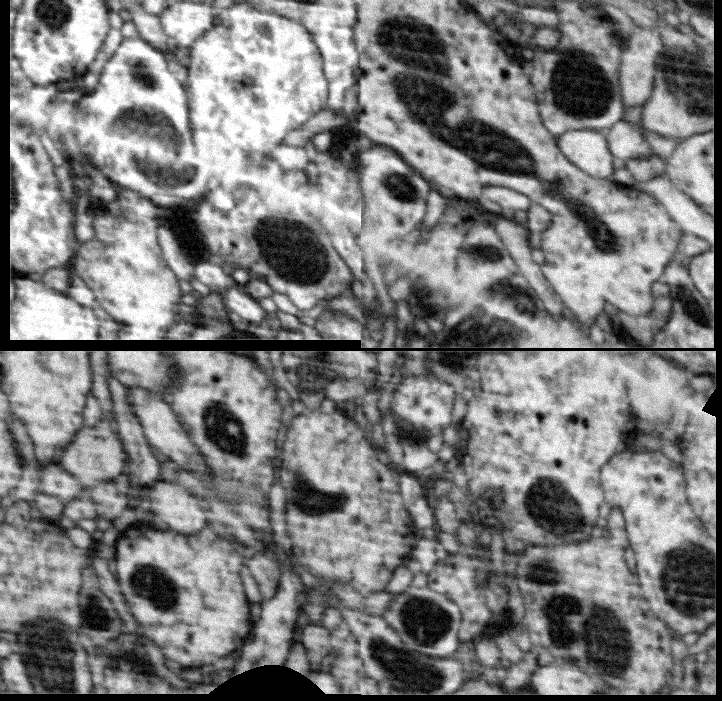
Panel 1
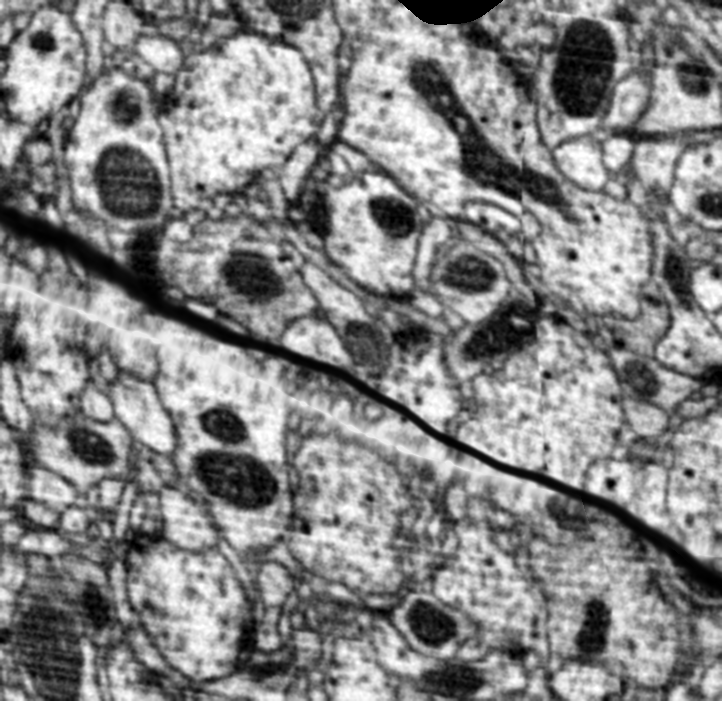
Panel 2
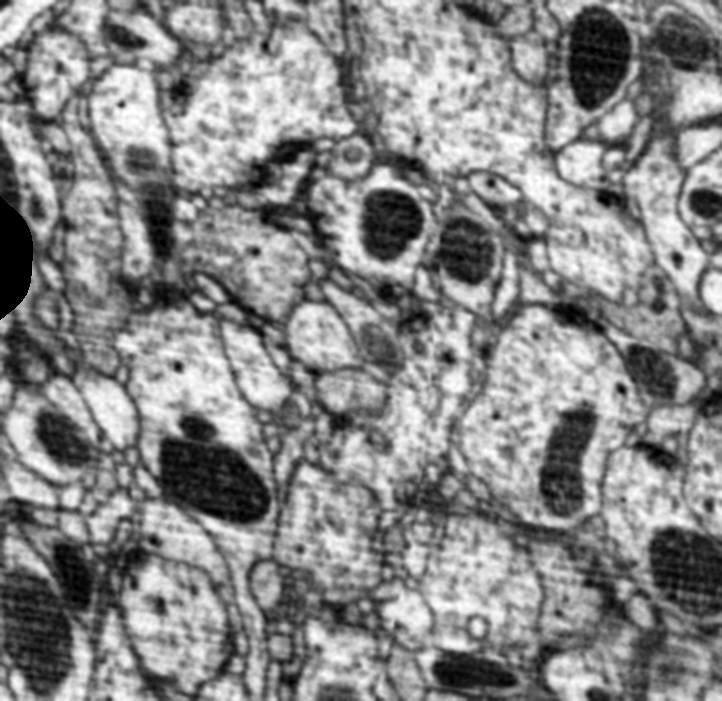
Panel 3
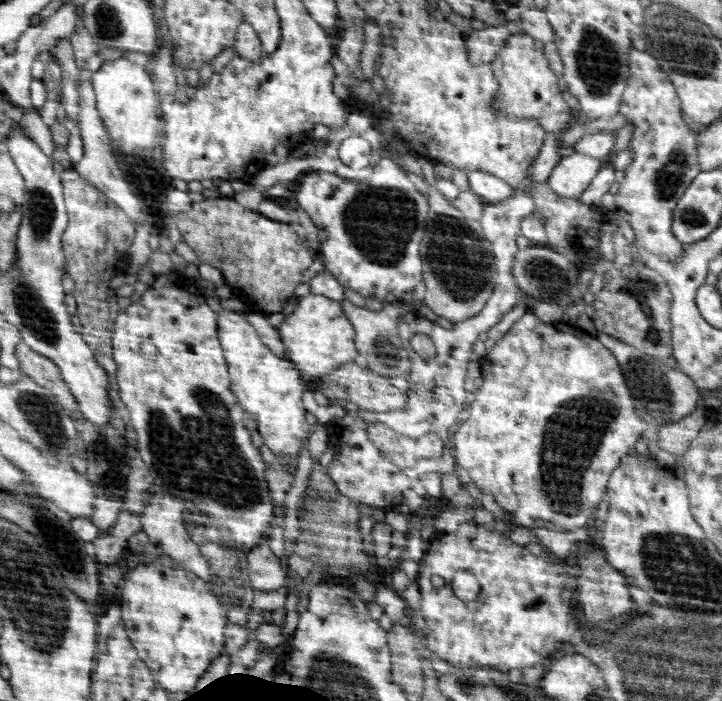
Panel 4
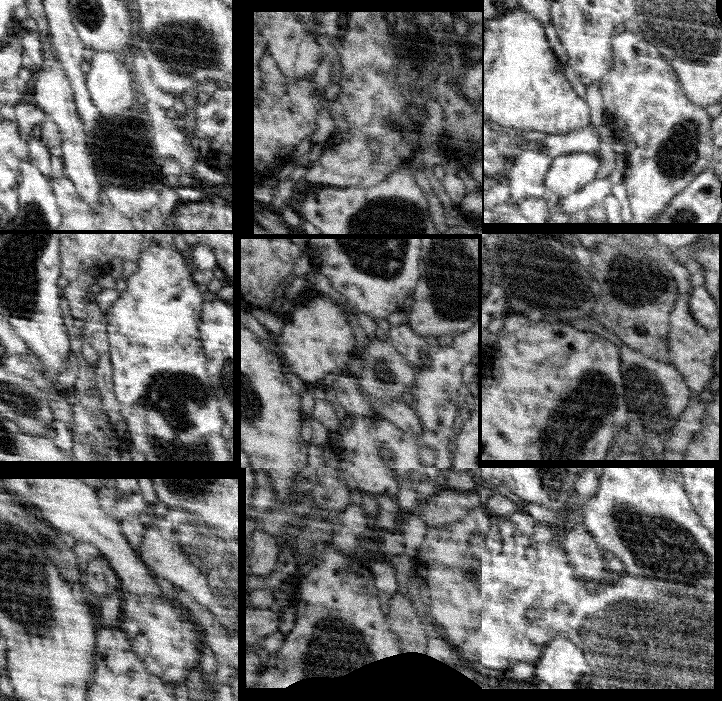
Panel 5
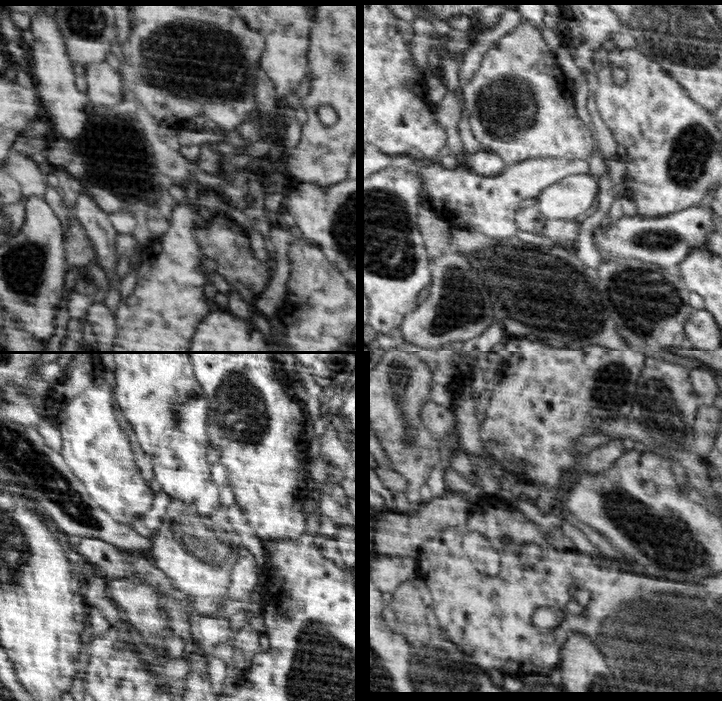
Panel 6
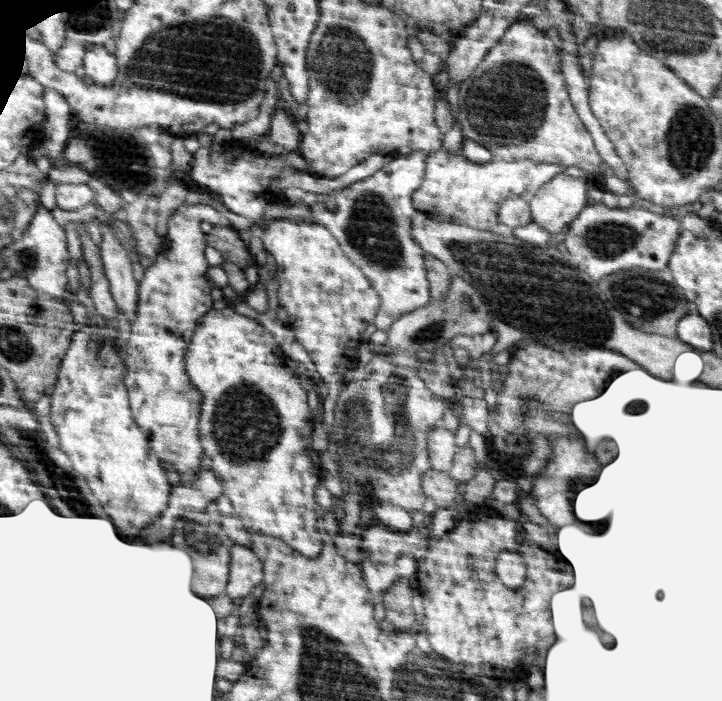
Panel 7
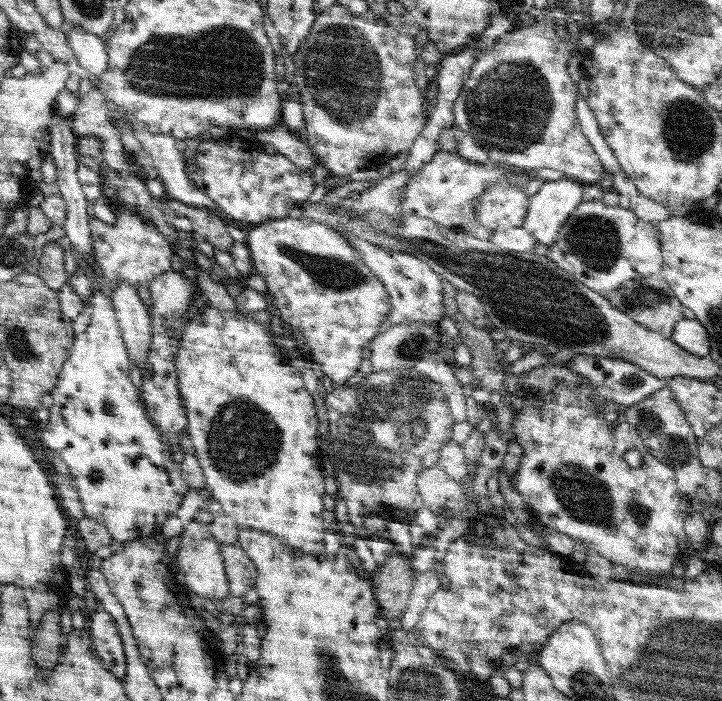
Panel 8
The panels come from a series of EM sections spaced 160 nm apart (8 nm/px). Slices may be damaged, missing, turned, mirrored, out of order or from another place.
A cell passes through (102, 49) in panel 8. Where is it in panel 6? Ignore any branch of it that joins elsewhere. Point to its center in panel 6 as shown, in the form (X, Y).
(104, 85)

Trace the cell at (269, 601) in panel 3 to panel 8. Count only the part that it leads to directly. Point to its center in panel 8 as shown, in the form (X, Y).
(241, 570)

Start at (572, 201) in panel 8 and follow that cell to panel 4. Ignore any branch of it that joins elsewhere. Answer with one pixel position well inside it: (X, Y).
(572, 177)

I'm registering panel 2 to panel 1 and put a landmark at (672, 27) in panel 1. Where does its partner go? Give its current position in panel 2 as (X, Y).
(677, 24)

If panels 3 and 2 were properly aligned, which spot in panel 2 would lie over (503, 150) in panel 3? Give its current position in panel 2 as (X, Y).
(492, 174)

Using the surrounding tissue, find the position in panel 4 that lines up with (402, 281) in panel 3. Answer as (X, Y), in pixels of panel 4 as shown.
(403, 274)

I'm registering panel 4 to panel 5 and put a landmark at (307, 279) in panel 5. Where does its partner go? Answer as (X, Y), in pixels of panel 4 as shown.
(311, 274)

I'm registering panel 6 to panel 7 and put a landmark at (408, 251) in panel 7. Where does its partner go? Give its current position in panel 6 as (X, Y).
(411, 256)

